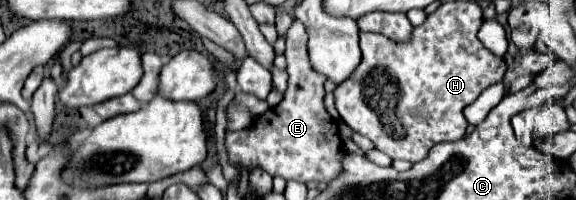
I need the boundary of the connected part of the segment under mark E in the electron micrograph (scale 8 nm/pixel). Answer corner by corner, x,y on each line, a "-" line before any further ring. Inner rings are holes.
295,18
287,30
287,72
289,84
283,100
273,108
273,114
261,114
249,128
225,134
225,150
231,166
243,166
247,172
261,168
273,178
295,180
301,184
323,182
329,184
337,178
343,158
343,142
339,128
323,106
323,84
325,76
317,74
309,66
307,56
307,32
305,26

